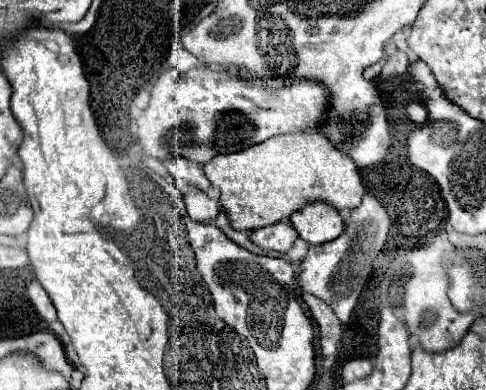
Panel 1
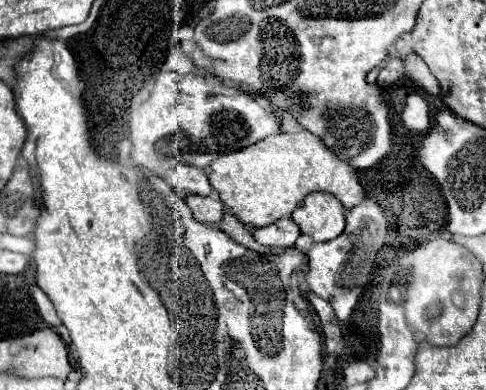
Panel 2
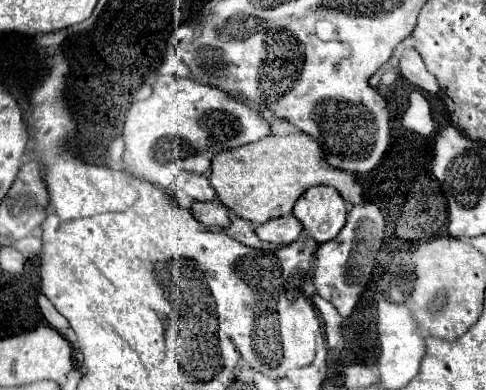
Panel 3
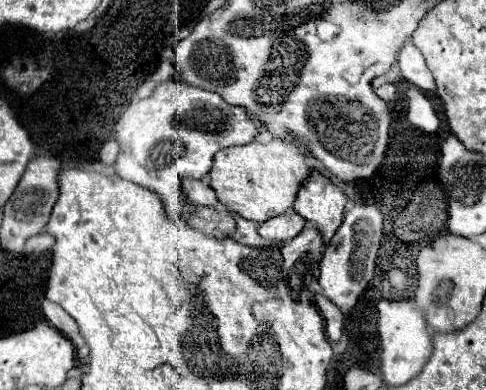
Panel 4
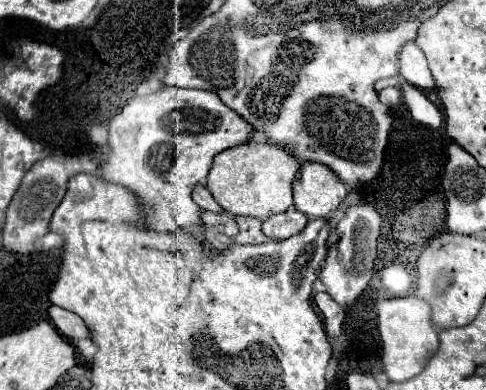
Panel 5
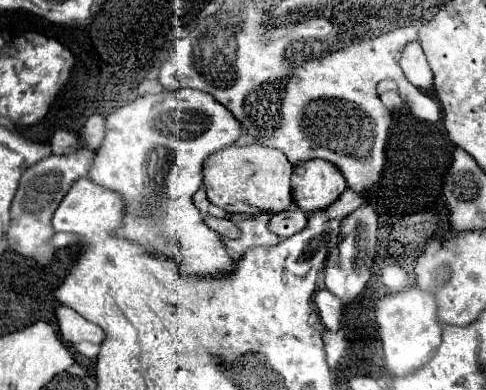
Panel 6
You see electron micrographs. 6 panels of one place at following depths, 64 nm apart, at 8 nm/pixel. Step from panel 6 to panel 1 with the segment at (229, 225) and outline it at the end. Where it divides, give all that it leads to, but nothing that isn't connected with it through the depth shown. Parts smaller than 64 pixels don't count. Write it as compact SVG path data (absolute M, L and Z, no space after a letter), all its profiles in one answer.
M320 132L282 134L234 154L220 154L204 166L204 172L206 178L212 182L212 186L220 190L222 196L218 202L216 198L208 198L208 194L198 188L176 182L176 186L184 196L190 218L196 222L210 222L218 216L222 204L236 230L258 230L276 224L280 220L290 218L290 214L300 210L304 202L320 198L322 192L318 192L316 196L316 190L308 192L310 198L306 194L302 198L302 190L300 190L302 172L310 172L308 176L312 176L314 188L320 184L328 186L332 182L332 200L326 202L336 204L336 210L356 208L366 192L358 166L352 162L352 158L338 152L328 140L324 140Z

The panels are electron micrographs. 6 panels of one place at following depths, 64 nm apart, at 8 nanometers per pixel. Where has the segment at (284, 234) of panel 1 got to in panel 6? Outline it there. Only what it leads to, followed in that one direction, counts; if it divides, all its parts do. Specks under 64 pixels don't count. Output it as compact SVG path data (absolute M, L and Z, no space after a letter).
M290 206L288 210L272 216L270 230L274 234L278 234L280 238L288 238L288 236L300 232L306 226L306 220L308 220L308 216L304 210L300 210L298 206Z

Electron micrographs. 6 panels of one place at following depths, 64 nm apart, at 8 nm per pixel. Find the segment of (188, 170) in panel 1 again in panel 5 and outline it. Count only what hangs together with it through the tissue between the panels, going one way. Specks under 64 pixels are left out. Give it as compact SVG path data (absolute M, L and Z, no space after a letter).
M198 184L198 186L194 188L192 200L200 206L200 210L210 210L210 212L218 212L218 214L222 212L222 208L212 200L212 194L208 192L208 188L202 186L202 184Z

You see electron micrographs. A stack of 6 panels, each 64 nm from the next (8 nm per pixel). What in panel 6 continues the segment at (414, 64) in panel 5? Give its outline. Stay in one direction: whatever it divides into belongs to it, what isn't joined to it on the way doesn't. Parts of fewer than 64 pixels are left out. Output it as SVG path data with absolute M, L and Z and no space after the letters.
M410 42L400 58L400 68L410 84L414 84L420 90L432 88L432 70L428 66L428 60L424 56L424 50L418 42Z

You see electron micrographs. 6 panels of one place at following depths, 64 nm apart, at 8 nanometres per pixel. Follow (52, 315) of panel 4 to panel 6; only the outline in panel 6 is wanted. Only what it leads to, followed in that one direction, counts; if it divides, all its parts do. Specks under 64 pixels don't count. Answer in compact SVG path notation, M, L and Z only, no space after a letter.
M60 306L56 310L58 326L60 326L60 336L66 344L78 344L78 342L92 342L92 344L102 344L104 340L104 330L98 324L92 324L84 320L78 312L74 312L68 306Z

